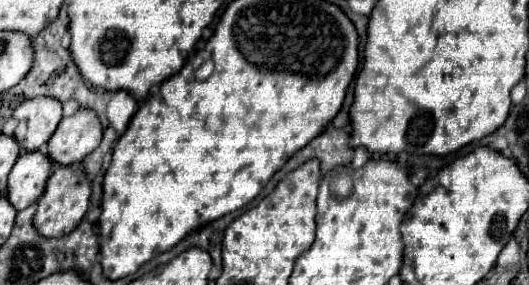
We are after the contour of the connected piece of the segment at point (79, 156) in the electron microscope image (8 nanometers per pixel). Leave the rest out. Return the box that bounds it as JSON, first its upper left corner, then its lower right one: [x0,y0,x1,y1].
[46,109,102,165]

